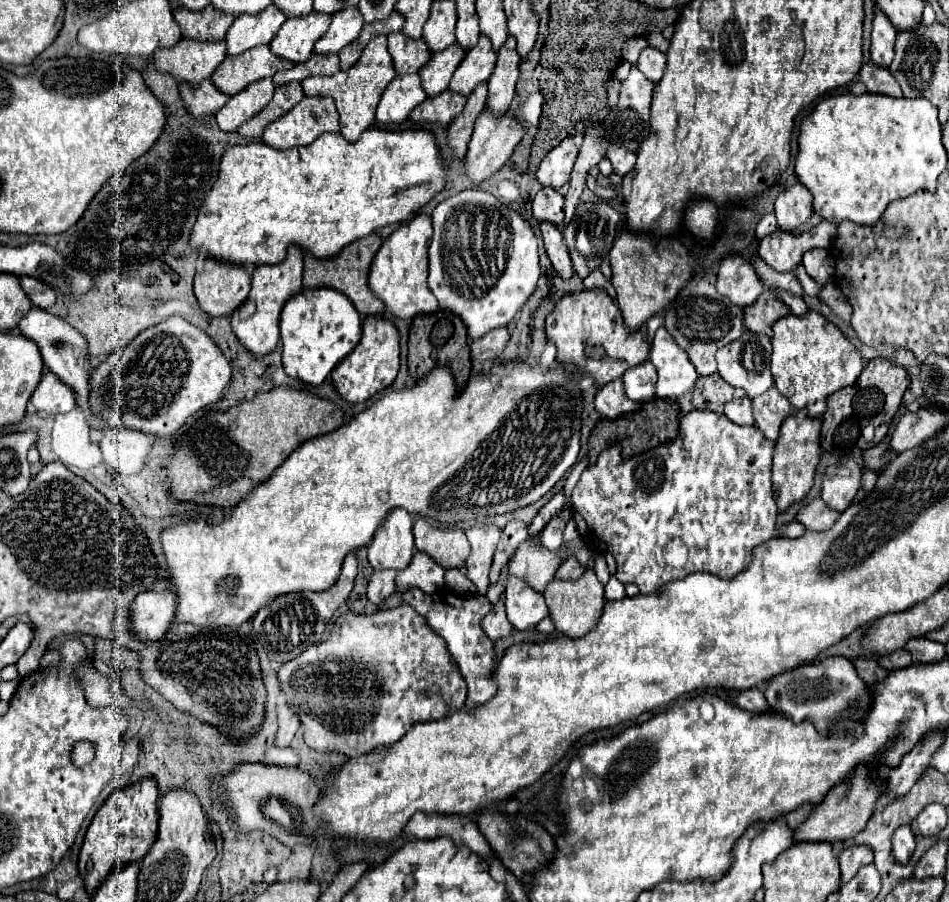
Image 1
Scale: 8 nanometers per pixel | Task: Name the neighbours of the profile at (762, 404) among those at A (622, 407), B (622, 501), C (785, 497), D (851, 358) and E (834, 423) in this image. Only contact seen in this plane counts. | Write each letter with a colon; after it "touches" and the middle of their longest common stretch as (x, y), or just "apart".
A: apart
B: touches (763, 434)
C: touches (781, 425)
D: touches (784, 396)
E: apart

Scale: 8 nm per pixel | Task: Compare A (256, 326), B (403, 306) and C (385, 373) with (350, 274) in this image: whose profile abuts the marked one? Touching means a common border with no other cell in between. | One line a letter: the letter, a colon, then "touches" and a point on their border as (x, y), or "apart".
A: touches (302, 271)
B: touches (367, 280)
C: touches (374, 316)

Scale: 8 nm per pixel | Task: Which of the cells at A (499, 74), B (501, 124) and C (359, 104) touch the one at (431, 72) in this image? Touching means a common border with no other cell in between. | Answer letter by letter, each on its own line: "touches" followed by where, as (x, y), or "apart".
A: apart
B: apart
C: apart

